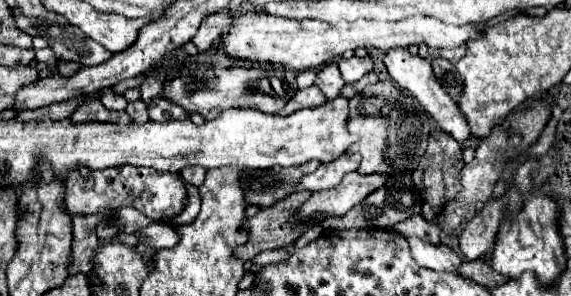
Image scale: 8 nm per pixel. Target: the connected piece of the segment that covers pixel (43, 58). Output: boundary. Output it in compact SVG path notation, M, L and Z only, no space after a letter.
M44 48L44 50L36 50L36 60L38 62L44 62L48 64L48 68L52 72L56 72L56 58L54 58L54 52L50 48Z

